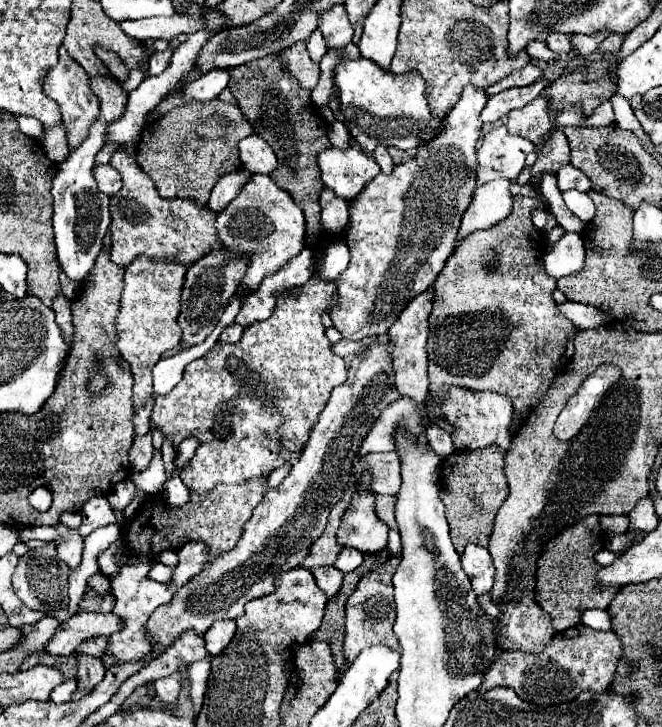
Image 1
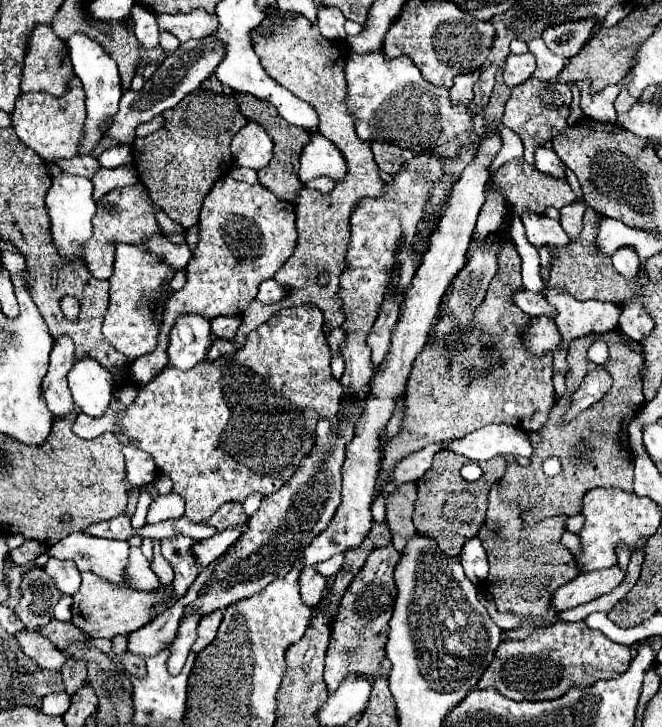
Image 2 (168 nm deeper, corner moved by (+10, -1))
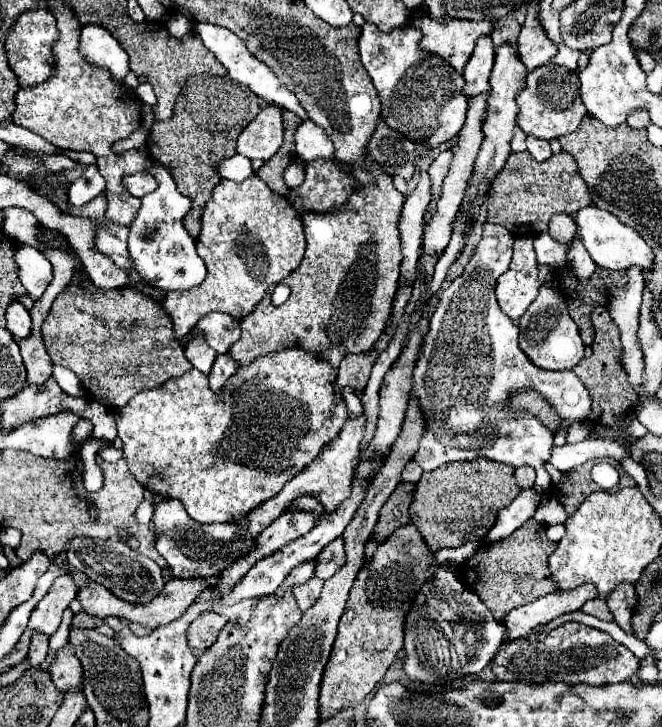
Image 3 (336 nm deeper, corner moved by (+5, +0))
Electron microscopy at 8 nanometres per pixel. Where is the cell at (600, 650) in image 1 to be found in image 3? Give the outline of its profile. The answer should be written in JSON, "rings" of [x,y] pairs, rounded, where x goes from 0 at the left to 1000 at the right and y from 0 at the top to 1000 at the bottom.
{"rings":[[[855,856],[828,872],[801,872],[789,880],[764,883],[746,905],[746,927],[761,938],[855,938],[855,941],[924,941],[952,935],[964,919],[964,905],[934,886],[921,872],[873,858]]]}

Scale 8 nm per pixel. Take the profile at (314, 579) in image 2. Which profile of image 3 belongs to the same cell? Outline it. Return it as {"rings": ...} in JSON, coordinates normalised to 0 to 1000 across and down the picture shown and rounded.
{"rings":[[[468,795],[462,803],[456,803],[456,806],[450,806],[450,809],[444,809],[441,812],[441,817],[444,817],[444,823],[447,823],[447,828],[450,828],[450,836],[459,842],[459,839],[465,839],[477,825],[480,825],[480,820],[483,820],[483,812],[486,812],[486,798],[483,795]]]}

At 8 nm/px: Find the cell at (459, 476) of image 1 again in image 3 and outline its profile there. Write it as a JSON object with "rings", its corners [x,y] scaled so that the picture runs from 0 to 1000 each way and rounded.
{"rings":[[[734,630],[710,635],[680,635],[653,649],[640,649],[625,691],[619,696],[622,721],[634,729],[650,757],[692,754],[704,746],[731,743],[734,732],[746,724],[755,696],[767,696],[785,671],[776,663],[776,644],[743,635]]]}

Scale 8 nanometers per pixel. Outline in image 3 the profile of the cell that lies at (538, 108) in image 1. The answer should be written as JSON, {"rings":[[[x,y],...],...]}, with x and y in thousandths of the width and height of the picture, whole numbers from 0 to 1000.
{"rings":[[[825,88],[801,99],[795,107],[795,116],[798,118],[779,135],[785,149],[782,173],[795,184],[834,193],[849,184],[861,184],[873,176],[876,165],[885,160],[885,146],[879,143],[879,135],[876,135],[876,116],[873,116],[870,99],[861,99],[840,88]]]}

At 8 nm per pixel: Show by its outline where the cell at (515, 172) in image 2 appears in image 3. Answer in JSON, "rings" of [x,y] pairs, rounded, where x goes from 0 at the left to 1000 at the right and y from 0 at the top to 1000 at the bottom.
{"rings":[[[773,209],[743,250],[737,303],[761,311],[773,325],[807,327],[828,316],[828,305],[837,294],[870,294],[888,281],[894,281],[888,256],[873,237],[870,220],[858,209],[834,212],[825,223],[810,223],[798,209]]]}

